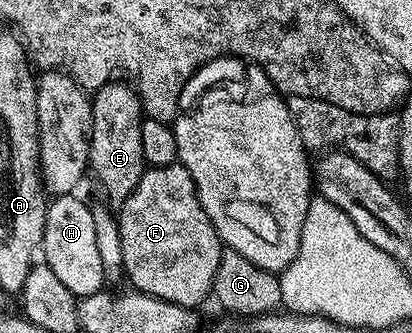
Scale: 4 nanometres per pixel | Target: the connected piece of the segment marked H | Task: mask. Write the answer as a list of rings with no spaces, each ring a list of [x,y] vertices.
[[[75,194],[55,196],[48,204],[42,259],[58,276],[58,281],[70,289],[70,293],[83,297],[105,290],[106,280],[102,273],[102,260],[98,254],[98,244],[94,233],[92,207],[76,199]]]

